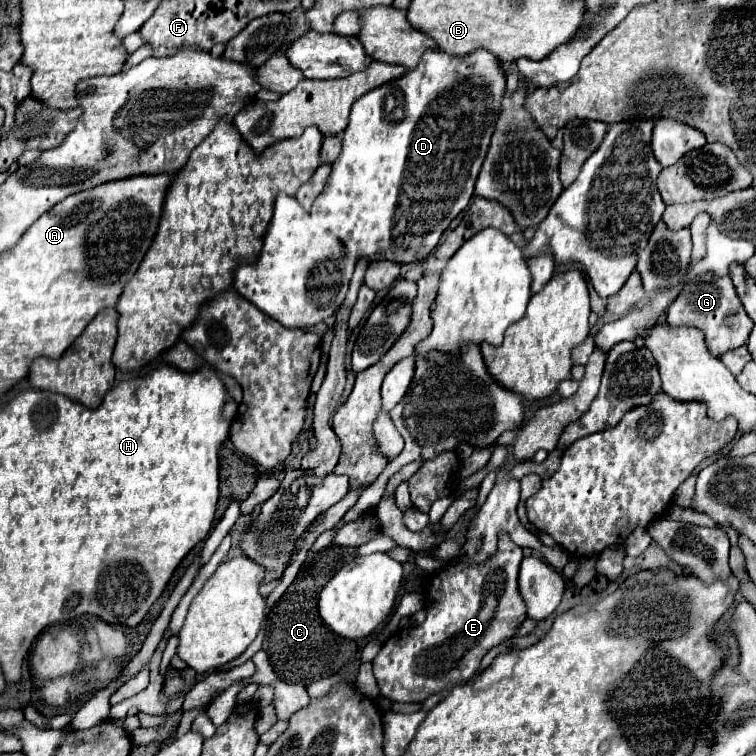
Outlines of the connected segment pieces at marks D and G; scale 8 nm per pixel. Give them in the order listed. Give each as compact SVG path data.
M426 51L418 63L418 67L410 73L406 73L404 77L384 83L380 87L376 87L374 91L366 93L364 97L360 97L350 111L350 125L346 127L346 131L342 133L342 151L338 155L338 159L332 165L332 173L328 179L326 189L322 191L322 195L314 201L312 211L306 211L310 215L310 219L318 225L328 229L330 233L334 233L346 249L350 249L352 255L356 255L356 259L366 259L366 261L394 261L394 263L414 263L414 261L422 261L440 241L442 233L448 229L448 225L452 223L452 219L458 217L458 213L462 213L468 205L470 199L474 195L474 183L478 177L478 171L482 167L482 161L486 157L488 145L490 145L490 137L494 133L494 125L498 119L498 111L500 111L500 101L506 89L506 77L500 69L500 61L488 53L488 51L472 51L468 55L464 55L464 59L448 55L444 51Z
M700 275L700 279L692 279L692 283L688 283L688 287L684 287L684 291L680 293L680 299L676 299L672 307L668 307L666 321L674 327L688 325L704 331L706 347L714 357L720 357L734 347L742 347L752 331L752 319L746 315L744 305L740 303L728 275Z

